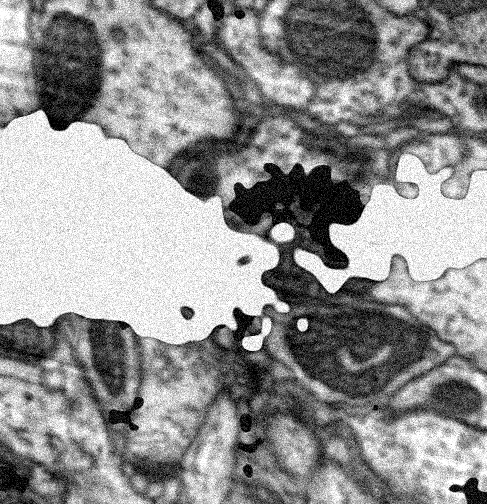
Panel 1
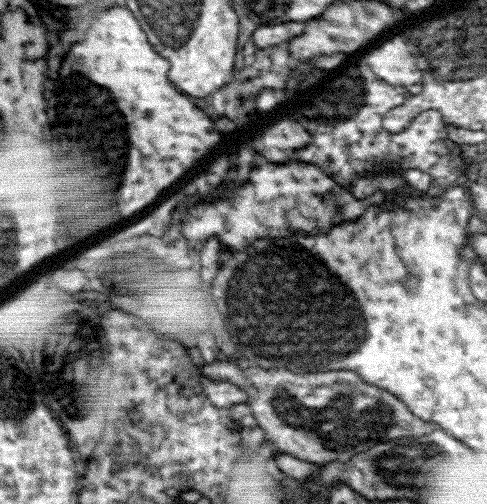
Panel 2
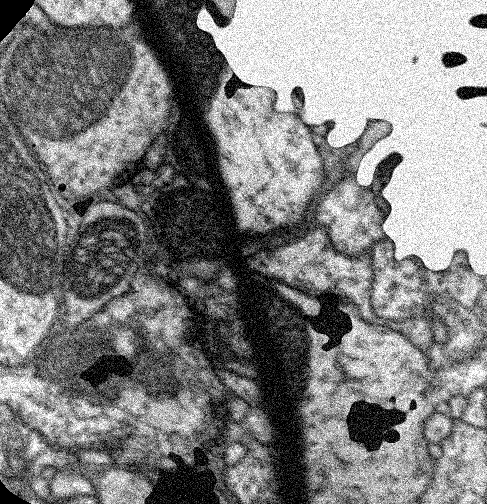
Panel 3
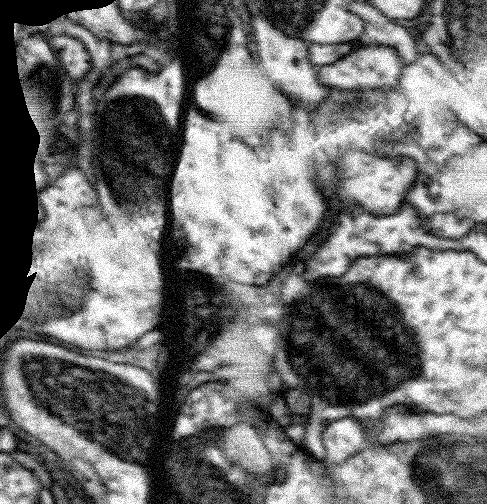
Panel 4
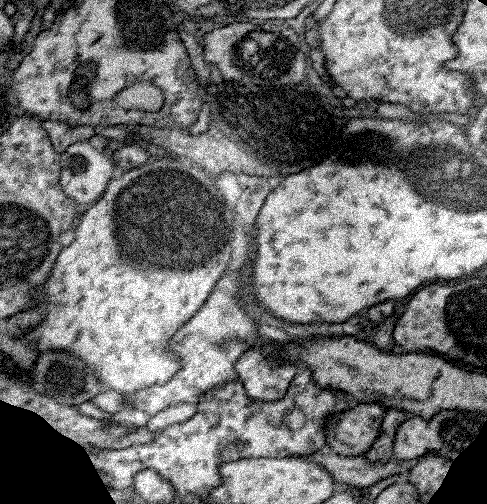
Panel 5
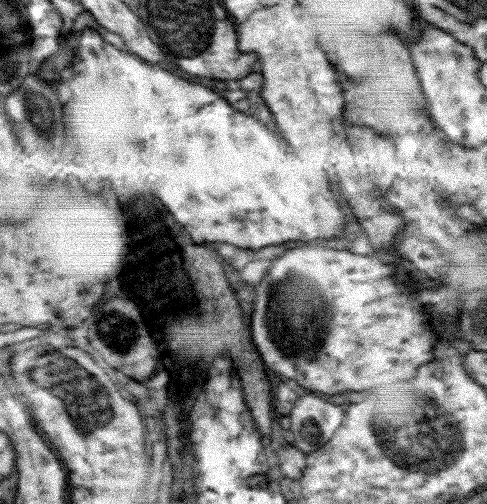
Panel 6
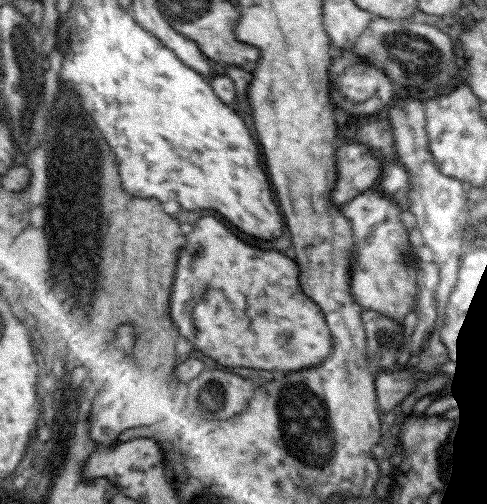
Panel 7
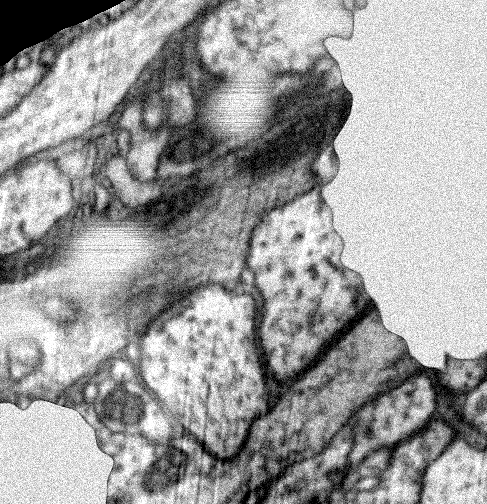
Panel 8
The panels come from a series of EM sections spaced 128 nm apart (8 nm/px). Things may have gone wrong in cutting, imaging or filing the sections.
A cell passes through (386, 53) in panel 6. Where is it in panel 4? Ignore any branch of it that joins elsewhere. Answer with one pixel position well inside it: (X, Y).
(379, 29)

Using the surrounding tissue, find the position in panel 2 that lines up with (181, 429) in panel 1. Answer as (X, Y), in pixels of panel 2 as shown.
(150, 480)

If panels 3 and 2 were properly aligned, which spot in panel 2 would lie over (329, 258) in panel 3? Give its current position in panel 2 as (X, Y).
(286, 188)

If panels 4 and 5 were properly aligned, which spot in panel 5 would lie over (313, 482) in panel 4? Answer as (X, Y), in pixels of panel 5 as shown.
(73, 128)

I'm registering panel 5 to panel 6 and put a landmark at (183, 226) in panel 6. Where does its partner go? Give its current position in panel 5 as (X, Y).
(306, 166)

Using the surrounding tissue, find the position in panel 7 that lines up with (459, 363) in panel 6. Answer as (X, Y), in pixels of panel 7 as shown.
(356, 371)

